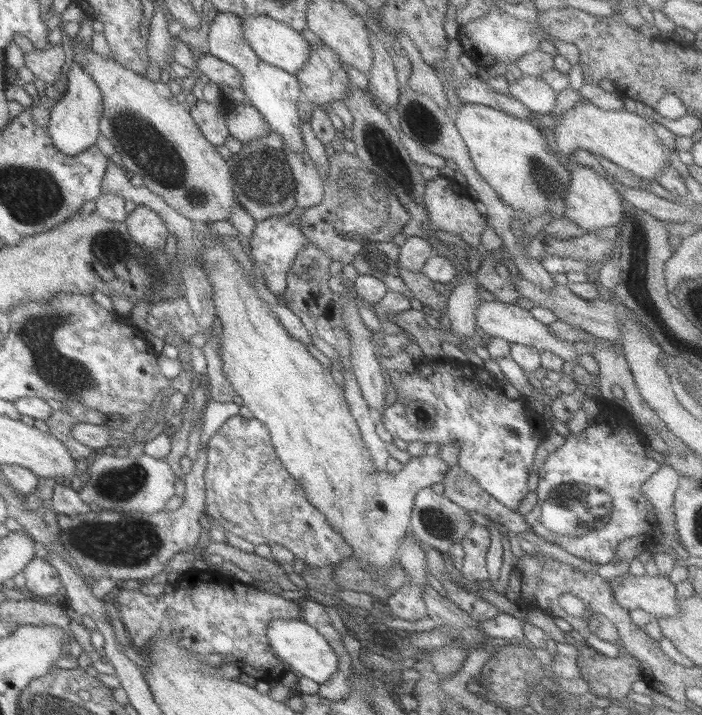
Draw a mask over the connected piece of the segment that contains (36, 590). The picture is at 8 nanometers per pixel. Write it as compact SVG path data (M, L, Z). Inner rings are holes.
M36 556L21 572L25 578L22 591L32 600L39 601L45 596L51 596L61 585L57 572L45 560Z

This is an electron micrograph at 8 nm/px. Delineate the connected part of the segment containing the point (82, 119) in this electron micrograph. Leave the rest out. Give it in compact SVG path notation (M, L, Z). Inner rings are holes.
M73 61L67 71L67 90L54 103L50 103L49 126L46 127L54 149L67 156L73 156L94 145L99 136L98 122L102 113L101 96L97 86L88 74Z

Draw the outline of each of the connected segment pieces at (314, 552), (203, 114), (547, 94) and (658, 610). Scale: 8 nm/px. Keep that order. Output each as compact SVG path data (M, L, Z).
M234 415L225 420L221 427L208 439L205 456L204 513L217 520L223 530L250 542L258 544L278 544L292 552L292 556L310 567L320 569L329 565L337 565L339 561L351 559L352 548L331 528L317 510L305 500L301 486L293 480L285 468L282 468L271 448L267 430L257 420L246 420Z
M196 102L188 108L195 126L209 144L221 146L227 140L229 131L226 127L226 118L219 107L205 102Z
M522 75L507 85L507 95L535 114L549 115L555 104L556 93L543 80Z
M625 573L621 577L613 577L609 581L605 581L609 584L613 593L615 602L622 606L625 610L643 610L651 618L666 618L666 616L678 615L678 596L675 593L673 584L667 577L656 576L633 576Z

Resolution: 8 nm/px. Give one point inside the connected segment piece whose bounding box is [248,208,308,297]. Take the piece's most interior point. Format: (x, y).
(275, 242)

